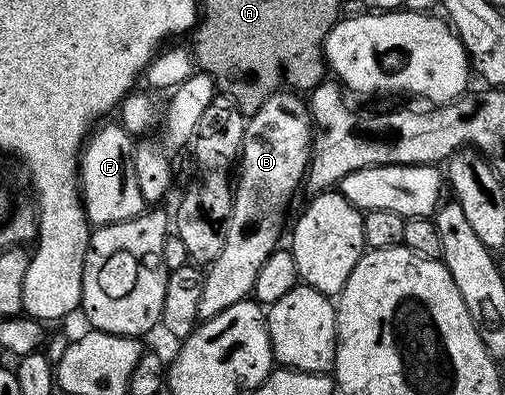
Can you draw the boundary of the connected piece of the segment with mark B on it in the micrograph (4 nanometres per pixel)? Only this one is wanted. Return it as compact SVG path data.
M279 92L268 96L268 100L264 100L264 104L260 104L260 108L249 115L246 120L246 131L242 137L242 148L240 151L240 166L242 162L242 171L237 171L236 185L233 187L234 192L234 207L232 208L232 220L228 224L228 240L224 240L224 252L220 252L220 256L216 256L216 260L209 263L208 269L204 274L204 293L200 295L200 312L199 319L205 320L216 316L220 312L224 312L224 308L232 308L232 304L237 302L245 302L253 295L254 285L256 284L256 275L260 272L260 268L264 268L264 264L270 259L271 254L279 249L280 242L278 237L282 234L282 225L286 222L286 205L294 198L294 193L297 192L298 186L303 185L306 177L306 171L310 169L310 151L312 149L312 119L305 101L302 102L297 93L294 92Z

